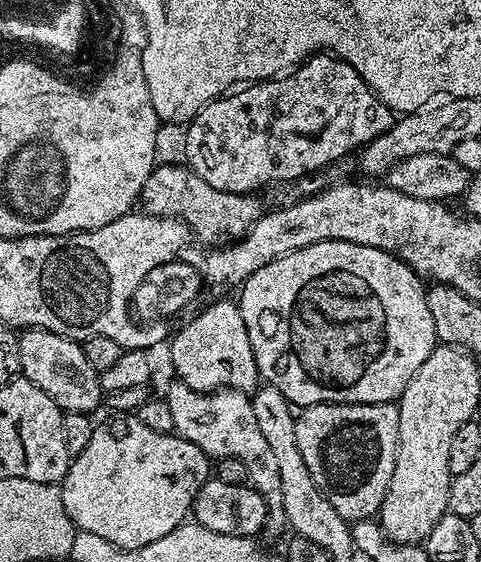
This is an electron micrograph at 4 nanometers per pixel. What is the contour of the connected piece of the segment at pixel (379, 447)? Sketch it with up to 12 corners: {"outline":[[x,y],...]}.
{"outline":[[398,408],[297,415],[314,487],[348,524],[382,509]]}

